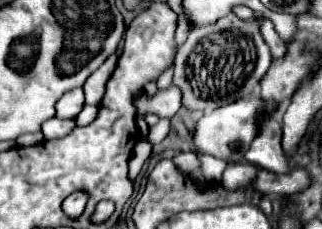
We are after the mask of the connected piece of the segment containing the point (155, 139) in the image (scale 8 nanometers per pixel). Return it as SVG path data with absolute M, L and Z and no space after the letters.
M160 119L155 127L149 129L147 139L149 139L153 145L155 145L155 143L161 143L169 134L169 123L171 123L169 119Z

